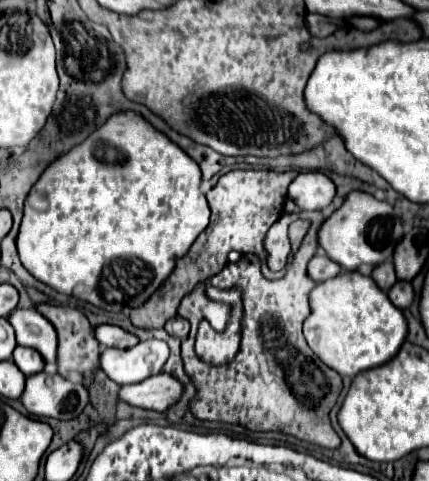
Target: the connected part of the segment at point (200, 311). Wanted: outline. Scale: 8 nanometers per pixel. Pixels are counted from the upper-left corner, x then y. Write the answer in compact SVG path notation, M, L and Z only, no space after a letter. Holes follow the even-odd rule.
M321 211L307 213L307 219L311 221L309 233L303 239L301 249L295 253L293 261L287 265L291 255L291 243L289 243L289 225L297 219L297 215L285 215L281 217L267 233L265 249L269 251L269 267L273 271L281 271L285 267L287 273L283 279L269 281L261 273L261 261L255 255L243 255L237 263L227 263L221 273L207 279L205 283L199 283L189 295L185 295L179 315L185 317L191 323L189 337L181 343L181 359L185 373L191 377L197 395L191 399L189 407L191 413L197 419L203 421L221 421L221 423L235 423L241 427L247 427L251 431L279 431L293 435L301 441L309 441L327 449L335 449L341 445L339 435L331 427L329 413L333 405L337 403L337 397L343 389L341 377L337 371L327 367L305 343L301 325L305 317L309 315L309 303L307 295L315 287L313 279L307 275L307 263L317 253L317 233L321 229ZM207 285L215 287L241 287L243 289L243 305L245 305L245 321L243 321L243 347L239 349L237 357L229 365L207 365L197 357L194 350L195 338L199 321L207 319L211 327L221 333L225 330L230 314L230 306L219 301L211 301L205 295ZM265 329L271 329L271 337L275 333L277 339L287 339L269 343ZM281 333L281 335L279 335ZM263 359L267 361L267 369Z

